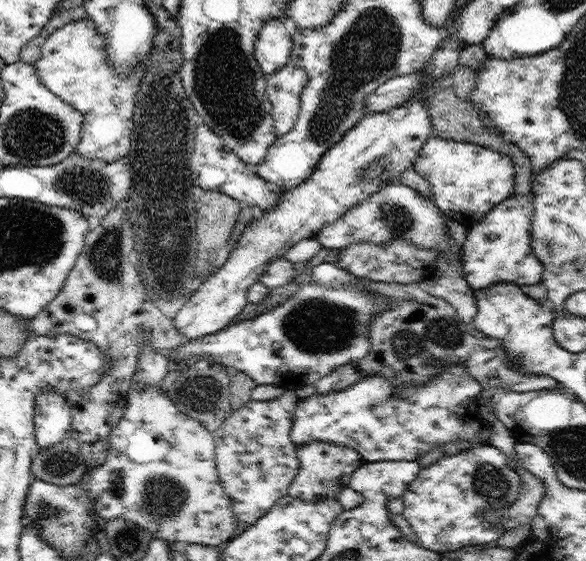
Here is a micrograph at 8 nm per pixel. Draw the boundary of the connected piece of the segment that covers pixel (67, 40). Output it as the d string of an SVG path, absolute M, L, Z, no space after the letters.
M87 18L67 23L45 37L40 46L40 57L34 64L39 81L80 111L83 117L82 135L76 154L108 163L128 156L134 127L134 95L145 68L143 63L128 75L115 71L111 63L107 63L104 37L97 32L96 24Z

